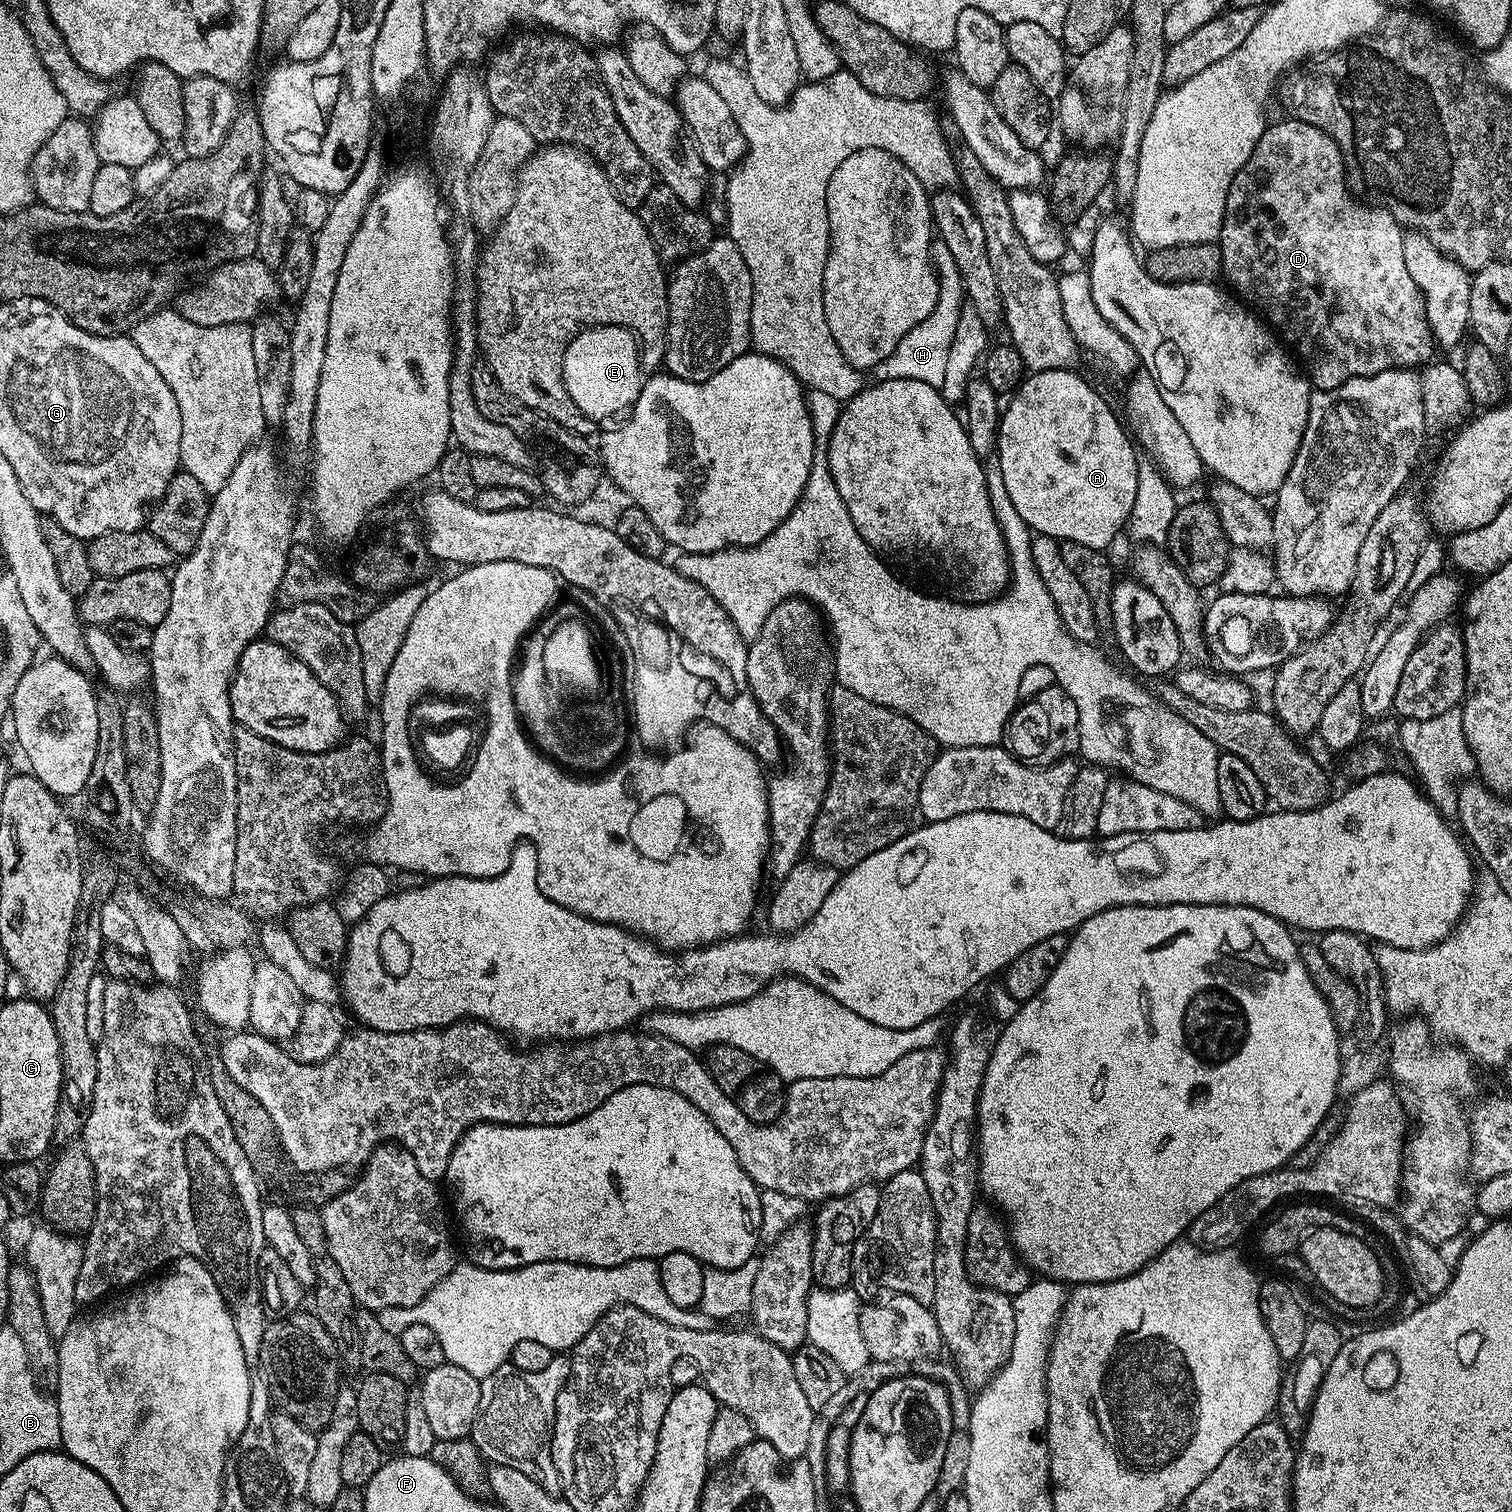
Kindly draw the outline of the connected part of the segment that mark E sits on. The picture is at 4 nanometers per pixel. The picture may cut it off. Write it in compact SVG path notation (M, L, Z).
M620 325L585 329L568 344L563 356L563 385L584 416L597 422L635 405L643 388L644 371L635 333Z

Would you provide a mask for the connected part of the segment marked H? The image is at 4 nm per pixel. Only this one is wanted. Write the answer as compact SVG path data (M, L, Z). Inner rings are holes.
M939 238L933 239L931 250L932 266L936 274L936 281L940 284L938 302L930 314L910 334L906 334L894 346L894 350L880 364L877 364L874 372L880 380L888 379L917 379L919 382L929 383L930 386L939 389L946 378L946 362L950 355L951 343L954 340L954 332L958 327L961 312L966 308L964 283L958 274L958 262L954 262L954 254L950 254L950 246Z

